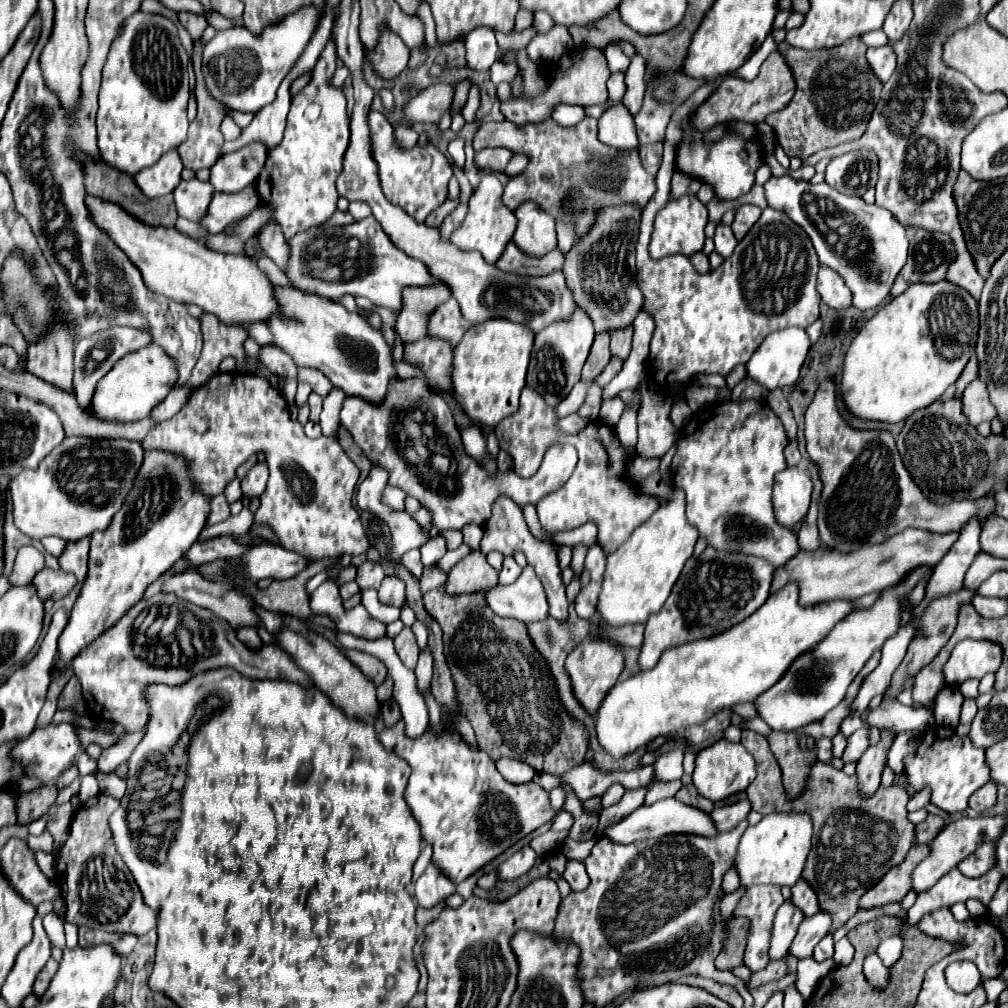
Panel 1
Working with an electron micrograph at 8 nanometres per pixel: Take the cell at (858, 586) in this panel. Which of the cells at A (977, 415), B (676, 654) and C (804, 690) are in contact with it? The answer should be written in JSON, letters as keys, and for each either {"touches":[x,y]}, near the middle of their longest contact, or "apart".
{"A":"apart","B":{"touches":[814,603]},"C":{"touches":[907,575]}}

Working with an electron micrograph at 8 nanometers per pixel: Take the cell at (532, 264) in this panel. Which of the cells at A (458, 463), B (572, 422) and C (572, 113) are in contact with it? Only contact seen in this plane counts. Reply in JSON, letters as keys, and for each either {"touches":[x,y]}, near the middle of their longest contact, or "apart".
{"A":"apart","B":"apart","C":"apart"}

